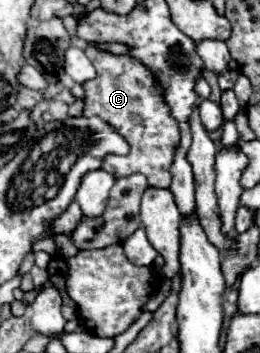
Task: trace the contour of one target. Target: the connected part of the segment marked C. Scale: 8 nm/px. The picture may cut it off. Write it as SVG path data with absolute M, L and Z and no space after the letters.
M90 44L86 46L86 54L96 68L96 78L84 84L84 116L100 116L108 124L112 124L130 144L130 152L126 156L106 156L102 162L102 170L112 172L116 178L140 172L148 178L150 186L168 188L172 180L170 164L180 140L180 130L176 128L176 122L172 120L168 106L164 104L160 86L156 84L152 72L130 56L100 52Z

